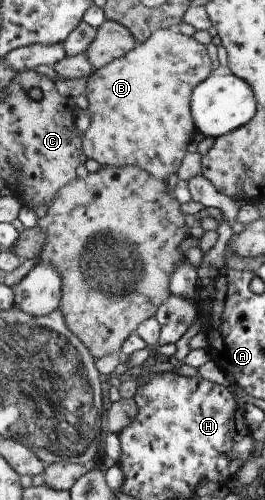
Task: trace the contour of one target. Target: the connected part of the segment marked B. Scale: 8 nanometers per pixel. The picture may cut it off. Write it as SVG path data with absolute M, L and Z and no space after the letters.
M159 29L152 34L147 42L138 44L134 50L126 54L126 57L118 58L118 60L114 60L110 65L104 66L100 70L96 69L96 74L90 76L87 80L87 92L84 95L89 103L89 107L86 110L91 119L91 125L84 133L83 138L83 148L88 159L97 161L101 167L116 166L116 168L124 168L126 166L140 166L140 168L144 168L146 172L150 172L150 174L155 178L160 178L160 180L168 180L170 174L178 175L184 158L188 155L188 144L192 142L192 130L196 130L193 111L191 110L194 90L212 74L212 60L210 60L210 54L206 54L207 52L208 48L204 44L200 44L200 42L190 36L184 36L180 32L172 32L169 29Z

